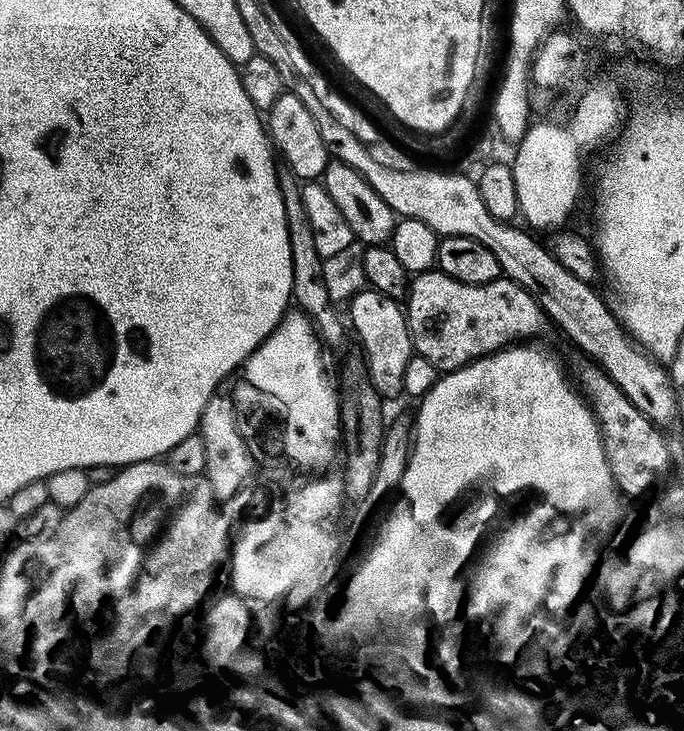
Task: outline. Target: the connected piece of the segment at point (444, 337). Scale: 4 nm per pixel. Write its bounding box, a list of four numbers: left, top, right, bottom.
[406,270,550,374]

